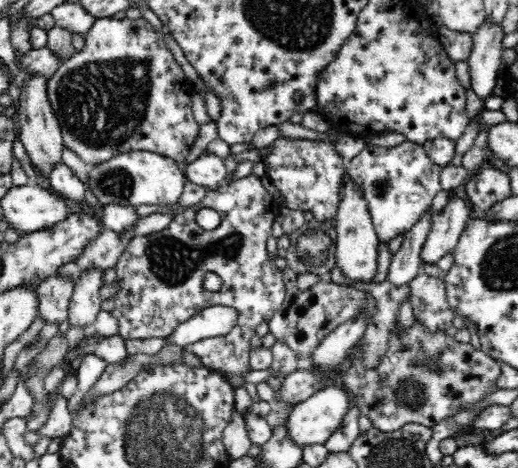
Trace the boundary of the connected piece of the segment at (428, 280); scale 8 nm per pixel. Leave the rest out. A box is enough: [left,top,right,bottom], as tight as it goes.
[408,274,455,331]

